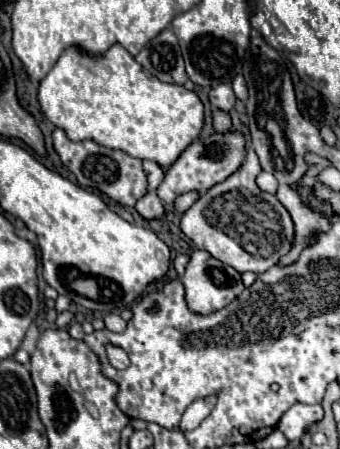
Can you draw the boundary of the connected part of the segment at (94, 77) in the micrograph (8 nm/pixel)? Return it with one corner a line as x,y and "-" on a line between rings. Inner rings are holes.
119,44
111,46
103,56
85,54
75,48
65,50
59,62
41,80
39,102
45,116
57,128
63,128
73,142
93,140
105,148
123,150
133,158
153,160
165,170
183,154
183,150
193,140
199,138
205,122
205,108
195,92
187,90
185,86
167,84
155,76
149,76
149,72
139,62
135,62
135,58

